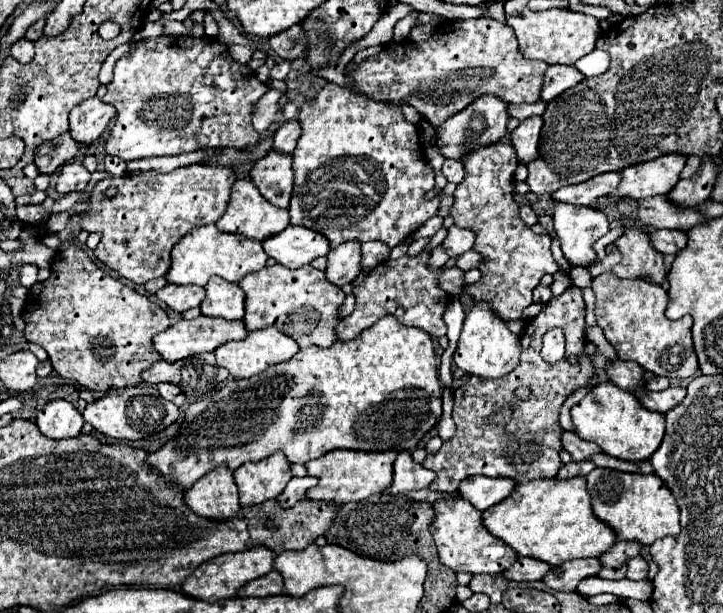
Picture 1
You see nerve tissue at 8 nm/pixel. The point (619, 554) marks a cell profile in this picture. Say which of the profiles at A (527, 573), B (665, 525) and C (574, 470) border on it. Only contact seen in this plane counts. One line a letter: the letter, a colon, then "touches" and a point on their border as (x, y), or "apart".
A: apart
B: touches (630, 541)
C: apart

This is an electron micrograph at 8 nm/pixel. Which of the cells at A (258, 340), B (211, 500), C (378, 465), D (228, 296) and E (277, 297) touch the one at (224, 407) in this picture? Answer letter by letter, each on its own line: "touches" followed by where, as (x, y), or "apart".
A: touches (266, 368)
B: touches (209, 473)
C: touches (351, 450)
D: apart
E: touches (318, 346)

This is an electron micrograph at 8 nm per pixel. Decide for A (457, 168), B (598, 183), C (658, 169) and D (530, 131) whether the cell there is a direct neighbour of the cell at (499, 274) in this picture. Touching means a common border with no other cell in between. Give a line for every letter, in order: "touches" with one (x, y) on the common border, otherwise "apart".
A: touches (464, 172)
B: apart
C: apart
D: touches (515, 152)

